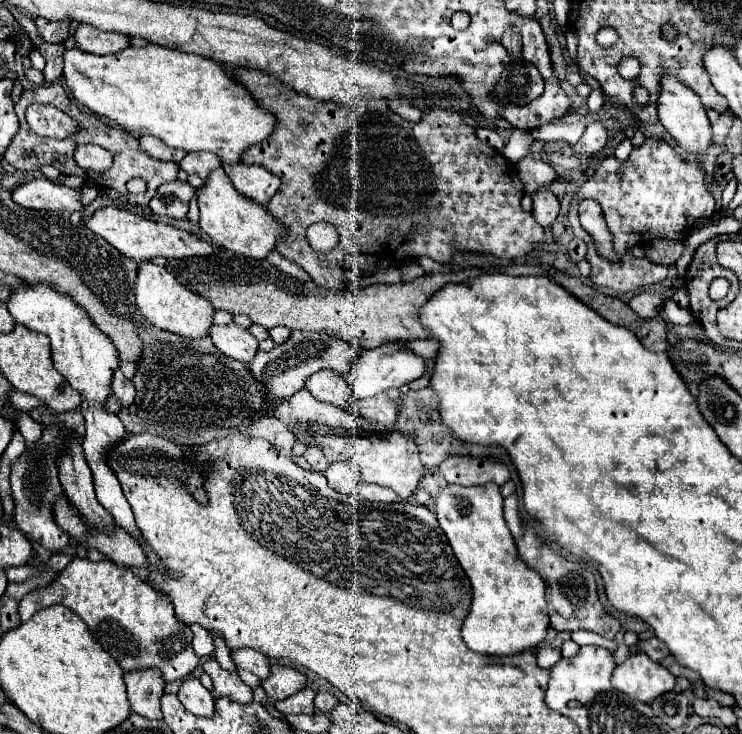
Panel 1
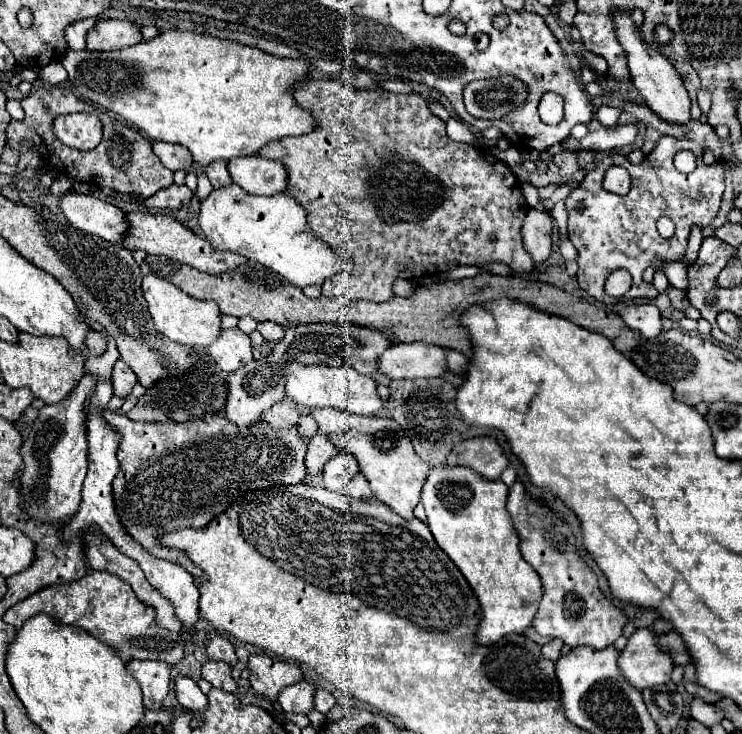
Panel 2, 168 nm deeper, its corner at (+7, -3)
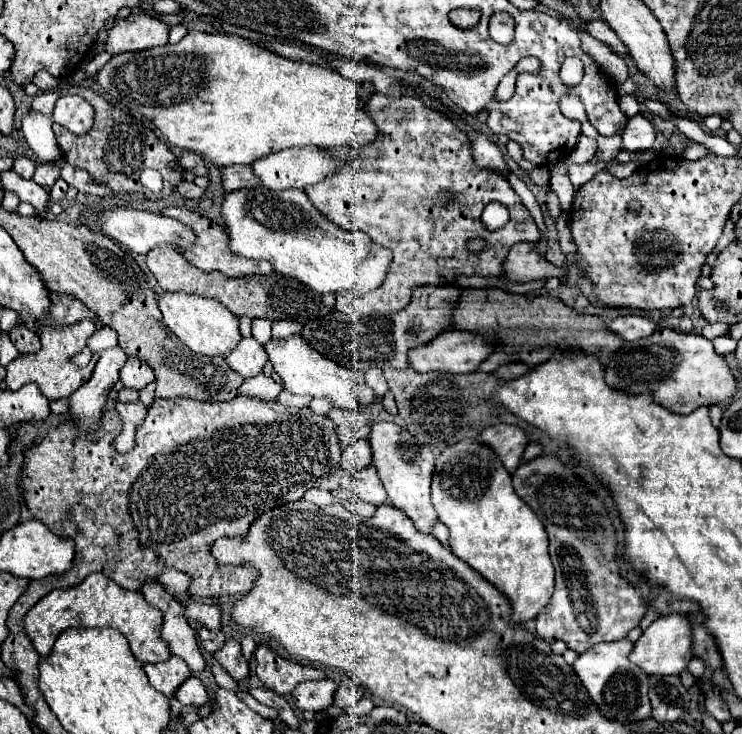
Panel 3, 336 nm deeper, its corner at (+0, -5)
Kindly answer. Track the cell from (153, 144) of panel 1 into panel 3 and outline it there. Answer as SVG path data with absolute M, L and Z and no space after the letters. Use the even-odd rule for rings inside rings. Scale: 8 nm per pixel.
M184 152L182 158L180 158L180 164L182 164L184 170L188 170L196 176L208 176L208 166L206 166L204 158L194 154L194 152Z

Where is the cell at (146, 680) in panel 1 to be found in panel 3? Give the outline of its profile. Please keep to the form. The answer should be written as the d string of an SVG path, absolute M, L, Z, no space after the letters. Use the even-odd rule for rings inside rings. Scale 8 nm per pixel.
M170 656L166 662L144 664L144 672L146 672L150 684L168 698L172 698L176 688L192 674L190 668L176 656Z

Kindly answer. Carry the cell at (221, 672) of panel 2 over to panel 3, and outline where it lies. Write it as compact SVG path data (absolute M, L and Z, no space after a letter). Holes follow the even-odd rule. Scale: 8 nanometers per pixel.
M226 638L224 646L216 652L218 662L224 666L224 670L234 678L234 680L242 680L248 676L250 668L248 668L248 660L242 656L242 648L240 642L234 638Z

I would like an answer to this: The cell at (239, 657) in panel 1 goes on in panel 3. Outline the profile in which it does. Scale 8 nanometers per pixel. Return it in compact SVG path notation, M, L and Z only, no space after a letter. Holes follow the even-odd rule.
M202 626L198 628L198 638L200 638L202 648L204 648L208 654L214 654L214 652L224 644L224 640L226 640L224 632L210 632L210 630L202 628Z

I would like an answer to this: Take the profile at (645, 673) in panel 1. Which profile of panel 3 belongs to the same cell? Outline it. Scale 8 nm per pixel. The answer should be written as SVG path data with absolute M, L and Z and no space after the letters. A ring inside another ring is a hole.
M688 614L660 616L644 630L640 640L634 644L634 650L630 652L630 662L648 674L680 674L692 658L692 626Z

